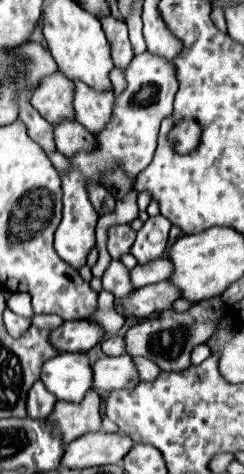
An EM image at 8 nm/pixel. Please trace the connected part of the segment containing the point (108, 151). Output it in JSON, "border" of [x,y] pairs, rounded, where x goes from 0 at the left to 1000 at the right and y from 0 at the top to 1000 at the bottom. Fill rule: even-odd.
{"border":[[[615,110],[549,118],[541,131],[508,143],[516,190],[475,203],[459,249],[418,270],[418,278],[393,283],[393,312],[311,321],[287,333],[287,359],[246,367],[262,456],[230,485],[221,523],[295,565],[328,565],[352,553],[369,523],[393,515],[385,481],[402,468],[402,447],[369,426],[361,388],[410,388],[418,371],[459,359],[500,359],[533,380],[549,380],[623,342],[656,257],[705,241],[705,215],[730,190],[730,173],[705,148],[705,131],[623,118]]]}

